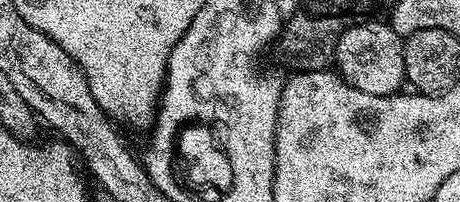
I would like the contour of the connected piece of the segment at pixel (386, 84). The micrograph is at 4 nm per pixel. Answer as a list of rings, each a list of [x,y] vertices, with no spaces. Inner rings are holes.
[[[362,21],[341,35],[337,42],[335,67],[342,79],[352,87],[363,89],[363,93],[395,95],[406,82],[405,45],[392,25],[377,22],[381,21]]]

